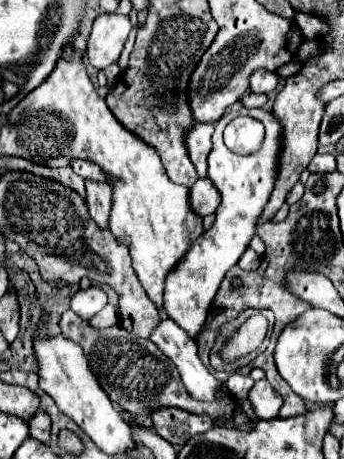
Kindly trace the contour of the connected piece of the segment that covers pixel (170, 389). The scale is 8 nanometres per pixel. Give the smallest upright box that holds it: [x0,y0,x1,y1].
[60,310,236,420]

